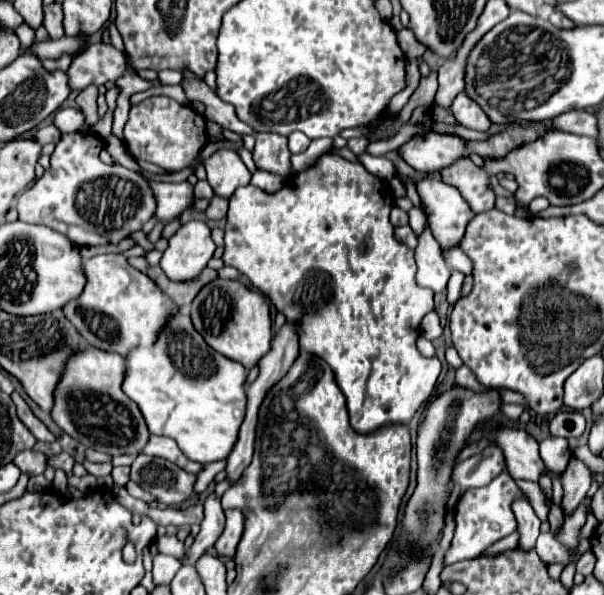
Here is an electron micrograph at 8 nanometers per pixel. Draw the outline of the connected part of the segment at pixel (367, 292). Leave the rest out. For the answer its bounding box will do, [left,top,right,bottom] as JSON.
[223,153,441,433]

